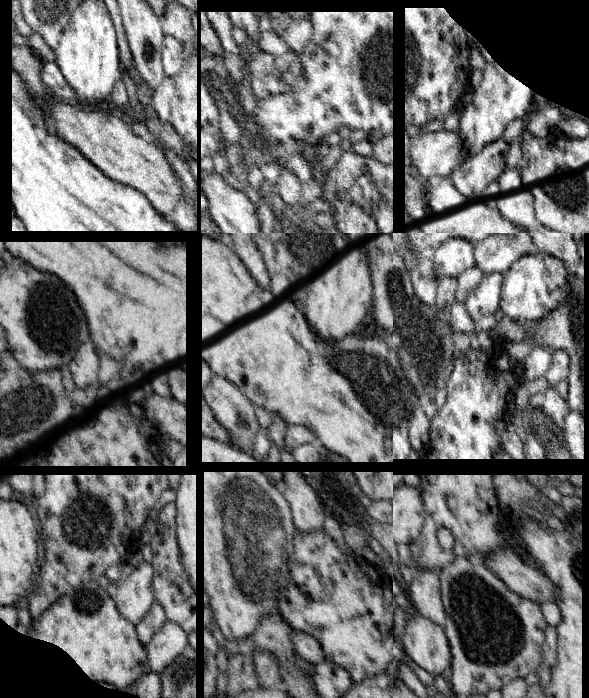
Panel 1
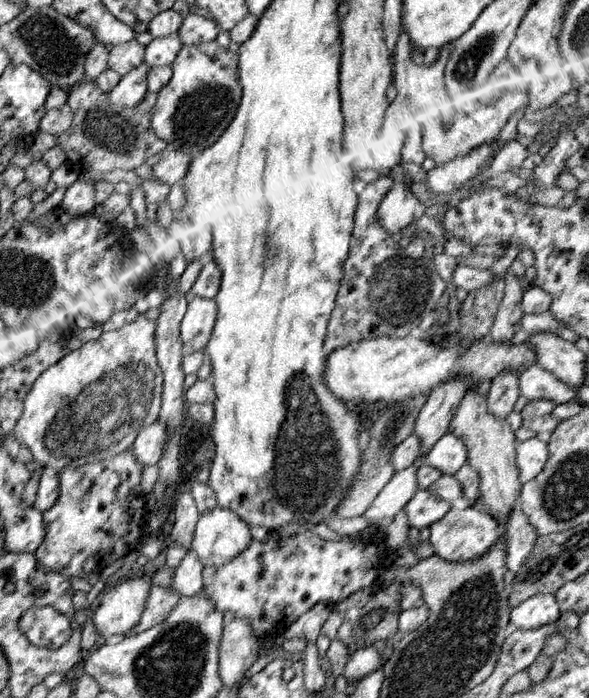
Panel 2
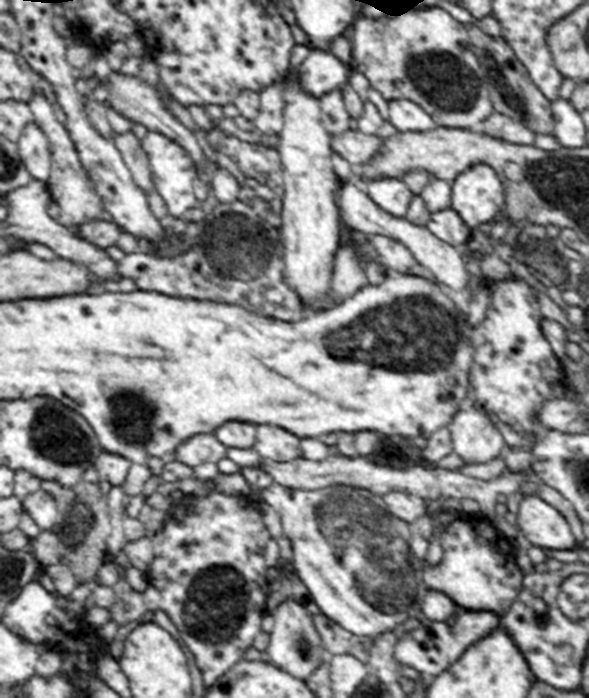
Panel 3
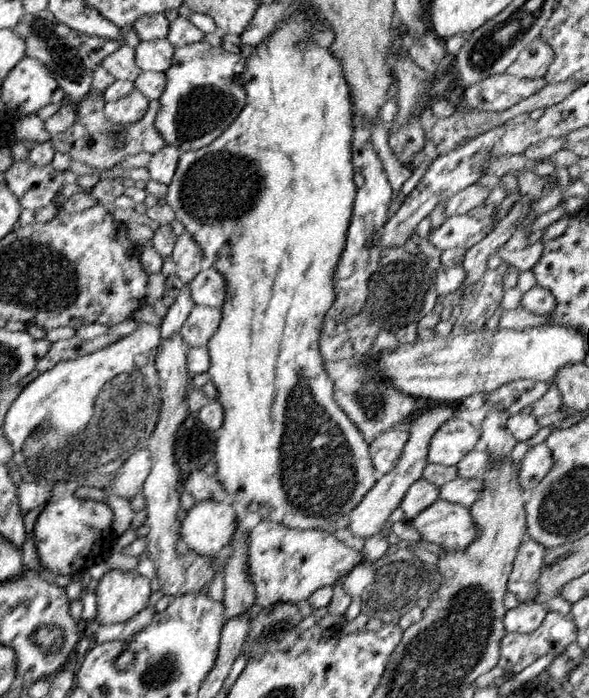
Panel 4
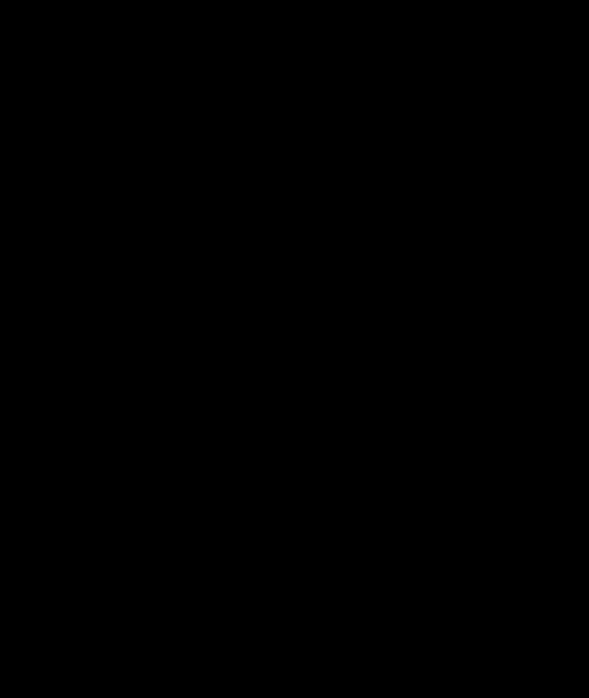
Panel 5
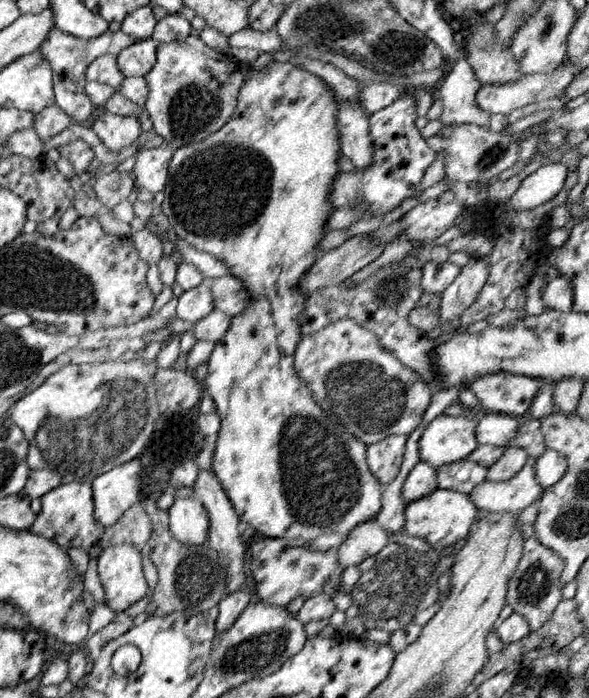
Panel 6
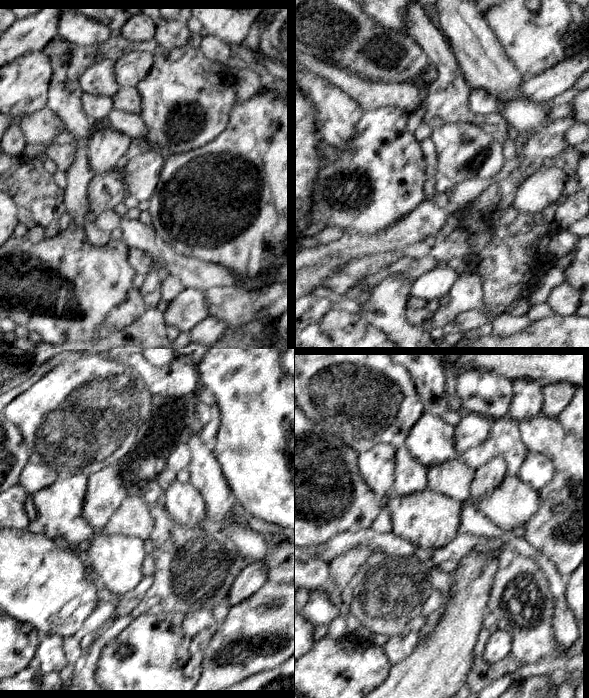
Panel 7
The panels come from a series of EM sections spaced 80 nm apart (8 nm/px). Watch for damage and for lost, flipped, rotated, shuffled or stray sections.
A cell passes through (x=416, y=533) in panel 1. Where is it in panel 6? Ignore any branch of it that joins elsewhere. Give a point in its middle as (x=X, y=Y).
(x=188, y=523)

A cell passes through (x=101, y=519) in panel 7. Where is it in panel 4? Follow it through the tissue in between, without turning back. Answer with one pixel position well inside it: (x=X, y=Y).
(x=130, y=475)

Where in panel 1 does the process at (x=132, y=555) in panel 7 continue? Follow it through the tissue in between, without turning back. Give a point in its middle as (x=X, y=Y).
(x=425, y=641)

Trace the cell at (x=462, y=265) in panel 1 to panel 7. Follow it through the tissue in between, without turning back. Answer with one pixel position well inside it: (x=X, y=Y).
(x=431, y=441)

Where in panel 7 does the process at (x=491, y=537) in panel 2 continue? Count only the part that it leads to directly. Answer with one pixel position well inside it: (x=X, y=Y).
(x=427, y=520)

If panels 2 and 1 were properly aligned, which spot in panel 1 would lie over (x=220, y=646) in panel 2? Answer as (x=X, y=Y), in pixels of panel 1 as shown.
(x=488, y=574)

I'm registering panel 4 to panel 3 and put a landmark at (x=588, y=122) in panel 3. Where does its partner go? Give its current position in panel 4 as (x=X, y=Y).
(x=529, y=635)

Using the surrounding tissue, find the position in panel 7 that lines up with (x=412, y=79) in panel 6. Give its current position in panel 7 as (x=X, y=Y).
(x=404, y=78)

